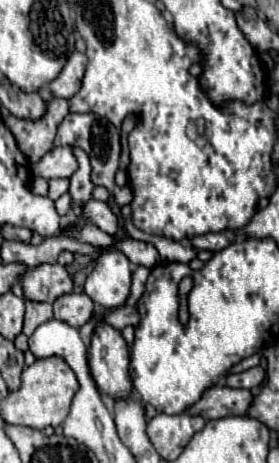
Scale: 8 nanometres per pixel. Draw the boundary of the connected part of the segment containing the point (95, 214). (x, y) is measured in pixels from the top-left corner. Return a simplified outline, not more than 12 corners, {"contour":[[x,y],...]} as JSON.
{"contour":[[88,201],[84,215],[102,231],[120,233],[110,203]]}

